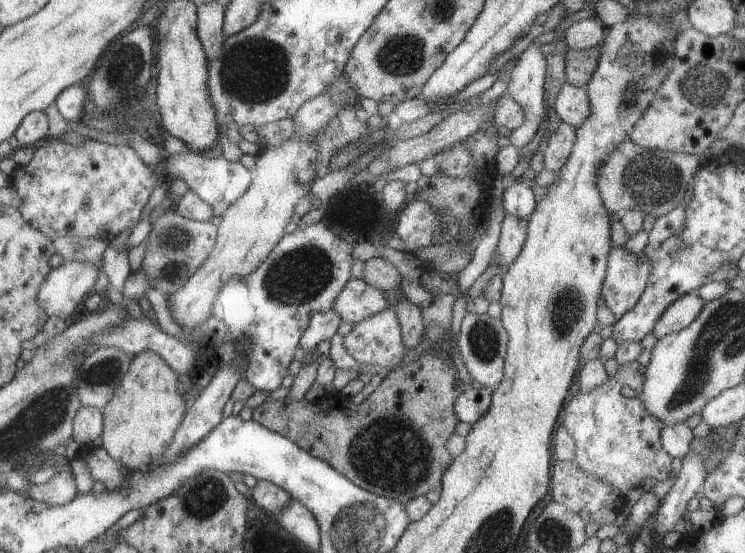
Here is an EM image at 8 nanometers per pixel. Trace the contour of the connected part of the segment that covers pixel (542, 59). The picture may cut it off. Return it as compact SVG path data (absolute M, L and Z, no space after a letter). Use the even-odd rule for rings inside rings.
M531 42L521 52L517 62L515 62L515 66L511 68L511 76L509 76L509 84L507 84L507 90L505 92L523 108L523 114L525 114L523 124L519 128L512 130L508 137L510 145L517 148L519 153L521 153L521 148L533 138L537 126L545 118L547 112L546 106L543 104L546 57L539 48L541 48L541 45Z

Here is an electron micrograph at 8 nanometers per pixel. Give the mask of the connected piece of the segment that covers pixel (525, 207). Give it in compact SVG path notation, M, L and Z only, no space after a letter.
M517 179L506 184L501 199L506 214L521 218L521 220L526 220L530 216L536 203L528 183Z

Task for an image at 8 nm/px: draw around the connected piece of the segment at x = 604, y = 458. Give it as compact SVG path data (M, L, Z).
M637 361L617 368L613 376L589 392L579 392L564 405L562 425L573 438L575 452L572 461L583 472L593 474L597 478L611 484L611 487L624 496L627 490L639 487L641 480L664 481L671 474L671 456L663 450L660 441L661 422L653 418L639 400L643 388L643 371Z

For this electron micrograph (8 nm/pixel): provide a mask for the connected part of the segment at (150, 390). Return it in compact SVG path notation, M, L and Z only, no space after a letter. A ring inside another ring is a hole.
M145 350L131 360L129 370L101 410L101 446L113 460L121 463L127 473L153 465L153 459L171 444L185 412L184 383L155 352Z

